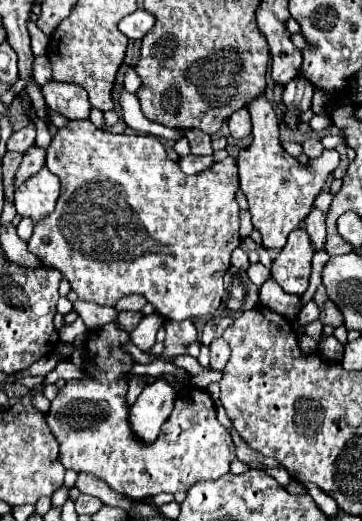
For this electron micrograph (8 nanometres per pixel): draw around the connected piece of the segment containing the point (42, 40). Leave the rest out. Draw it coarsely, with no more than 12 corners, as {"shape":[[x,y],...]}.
{"shape":[[29,20],[27,24],[34,56],[47,54],[51,38]]}

